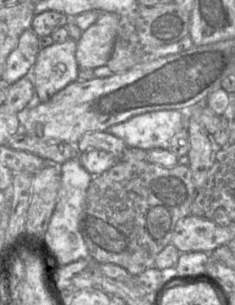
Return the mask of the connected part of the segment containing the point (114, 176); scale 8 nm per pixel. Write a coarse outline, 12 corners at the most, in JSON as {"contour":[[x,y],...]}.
{"contour":[[118,161],[79,224],[90,258],[154,268],[196,194],[184,164]]}

